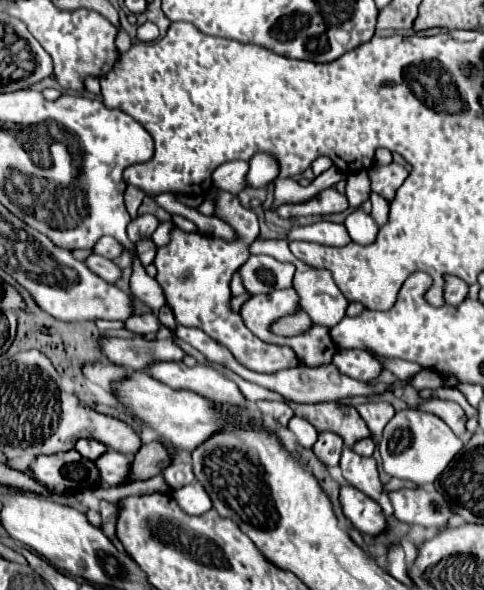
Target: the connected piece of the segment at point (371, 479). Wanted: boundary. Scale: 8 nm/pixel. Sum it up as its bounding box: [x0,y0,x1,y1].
[340,448,394,518]

